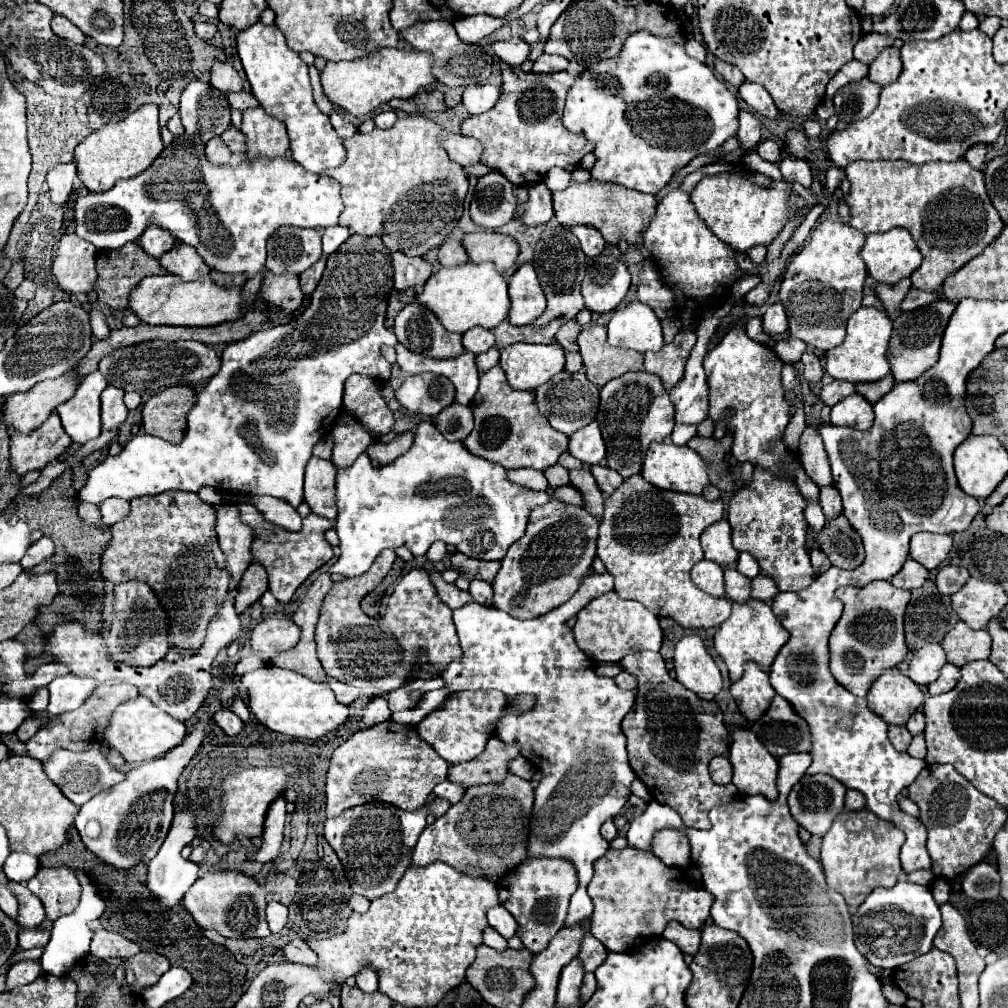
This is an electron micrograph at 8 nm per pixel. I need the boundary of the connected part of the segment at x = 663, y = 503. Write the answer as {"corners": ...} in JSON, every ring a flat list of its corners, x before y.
{"corners":[[634,476,622,482,622,486,606,498,604,518,600,522,598,536,598,558,604,562,606,570,614,576,614,592,620,598,630,598,642,602,656,616,668,616,680,622,684,628,712,628,720,626,732,612,732,602,728,598,712,598,690,580,690,570,698,564,702,556,700,534,710,524,724,518,724,502,706,500,704,496,664,492,648,484,642,476]]}

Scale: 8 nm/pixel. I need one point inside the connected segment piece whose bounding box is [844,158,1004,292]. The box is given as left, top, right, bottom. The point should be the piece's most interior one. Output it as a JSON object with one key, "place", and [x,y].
{"place":[944,205]}

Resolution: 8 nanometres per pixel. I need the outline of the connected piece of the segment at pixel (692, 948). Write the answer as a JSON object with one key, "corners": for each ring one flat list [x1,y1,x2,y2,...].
{"corners":[[670,922,668,928,662,932,664,938,672,940,684,954,696,954,700,946,700,930,688,930,678,922]]}

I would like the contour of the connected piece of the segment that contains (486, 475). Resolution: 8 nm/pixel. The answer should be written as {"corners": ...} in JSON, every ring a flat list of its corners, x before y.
{"corners":[[420,422,416,426,412,448,406,454,412,460,396,458,394,462,380,466,380,468,372,466,369,456,360,454,350,468,338,470,338,476,336,476,336,496,338,496,336,532,340,538,342,554,336,560,336,564,328,568,330,574,340,574,344,578,356,578,372,566,372,562,384,548,394,550,398,546,406,546,412,550,414,556,424,556,434,540,452,544,458,552,470,558,476,558,476,560,502,560,510,544,514,544,526,534,528,514,536,506,542,506,550,500,548,492,526,490,510,482,506,478,506,468,486,458,470,454,462,442,446,440,430,422]]}

